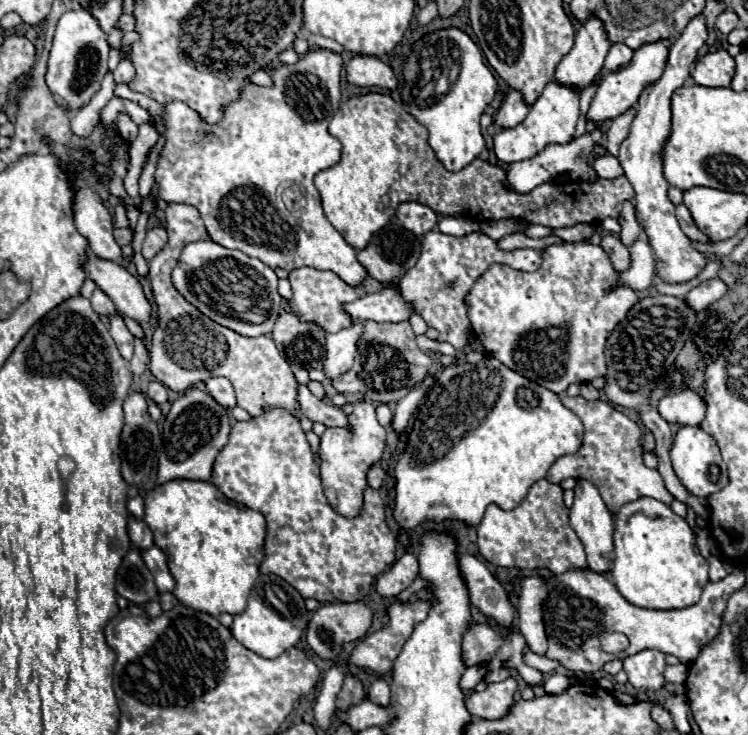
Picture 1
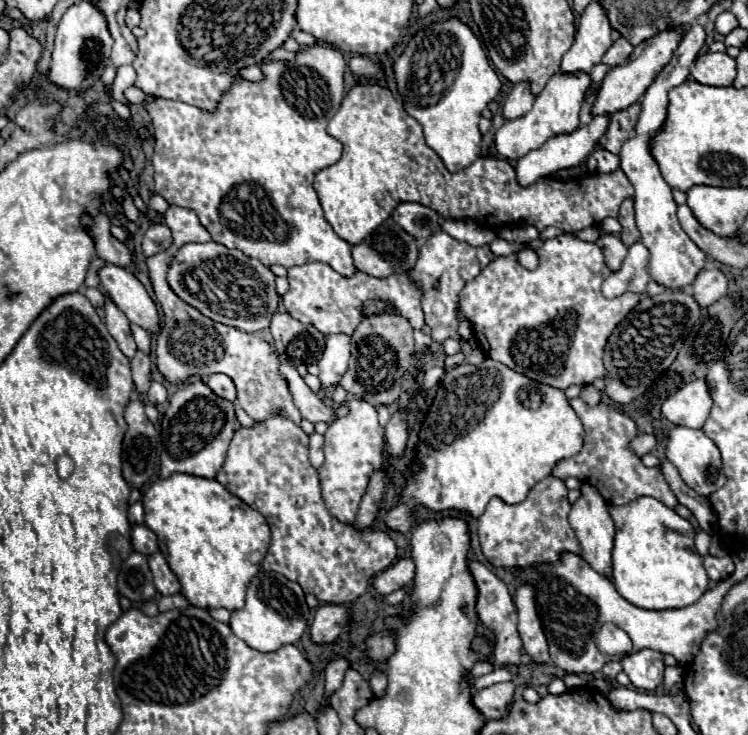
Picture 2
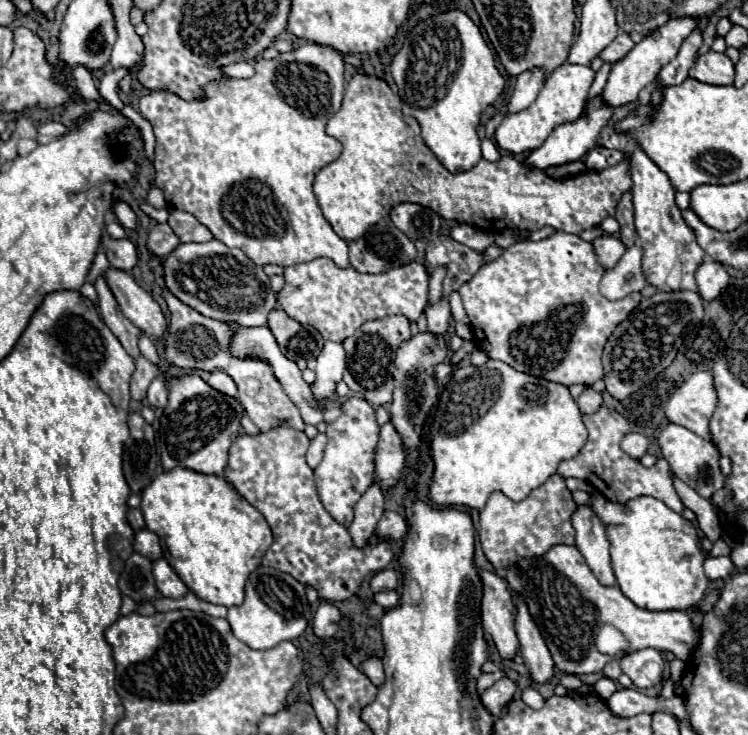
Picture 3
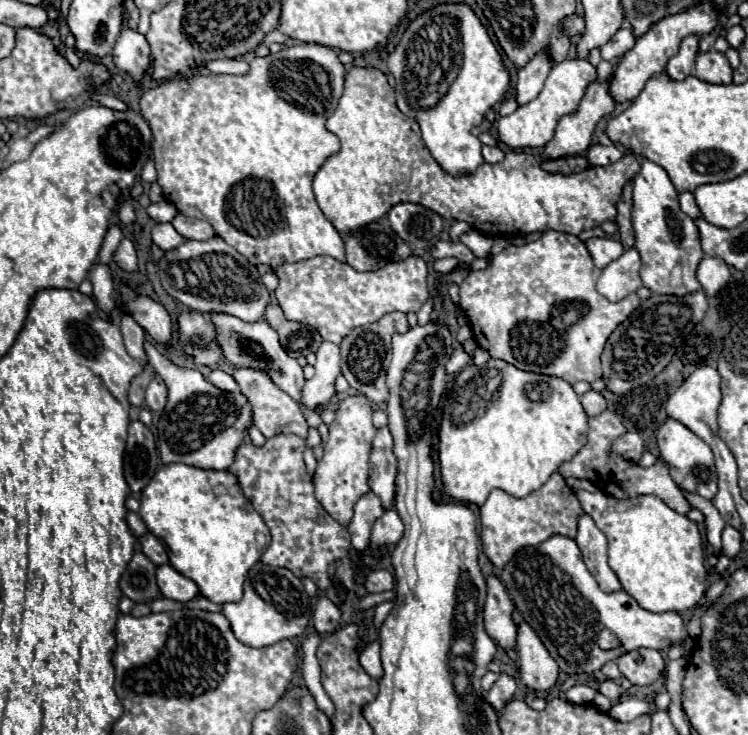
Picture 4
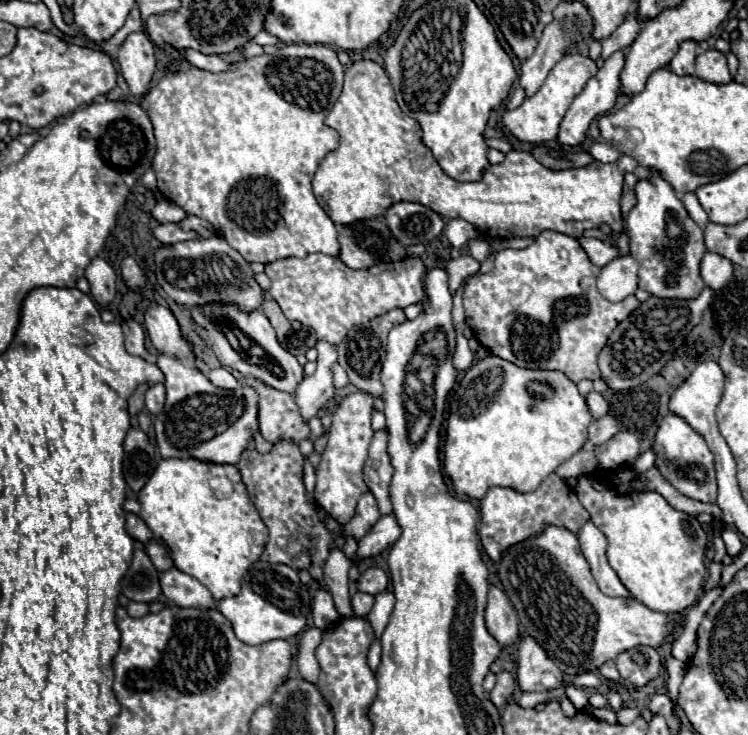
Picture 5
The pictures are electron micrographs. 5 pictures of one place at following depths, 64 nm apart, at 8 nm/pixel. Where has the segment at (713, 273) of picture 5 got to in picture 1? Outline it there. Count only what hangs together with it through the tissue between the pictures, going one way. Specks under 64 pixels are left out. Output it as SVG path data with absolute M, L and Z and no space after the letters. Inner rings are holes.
M716 278L716 280L708 280L708 282L692 288L692 290L684 296L684 300L686 300L686 304L688 304L694 312L702 312L702 310L708 308L712 302L720 300L720 298L726 294L726 290L728 290L726 284Z

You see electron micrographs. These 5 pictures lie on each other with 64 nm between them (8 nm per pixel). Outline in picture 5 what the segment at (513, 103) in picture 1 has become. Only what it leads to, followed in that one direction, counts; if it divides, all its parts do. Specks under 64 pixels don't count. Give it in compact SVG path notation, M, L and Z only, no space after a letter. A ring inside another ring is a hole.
M572 2L572 4L560 4L560 8L556 8L554 20L552 20L552 24L548 24L548 28L544 28L544 34L542 34L542 38L538 42L536 52L526 62L522 62L522 68L520 68L520 78L518 80L520 80L520 86L526 92L526 98L534 96L540 90L540 86L544 84L548 72L554 68L554 64L558 60L564 58L564 52L574 42L582 42L582 40L590 38L590 32L592 32L592 18L588 16L588 10L584 8L584 4Z

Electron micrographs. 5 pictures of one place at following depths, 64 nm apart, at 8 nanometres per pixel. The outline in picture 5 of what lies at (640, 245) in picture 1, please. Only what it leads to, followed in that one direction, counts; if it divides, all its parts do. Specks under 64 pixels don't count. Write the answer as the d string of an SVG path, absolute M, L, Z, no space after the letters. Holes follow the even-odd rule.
M632 254L618 256L606 264L598 276L598 292L610 300L620 302L638 288L638 260Z

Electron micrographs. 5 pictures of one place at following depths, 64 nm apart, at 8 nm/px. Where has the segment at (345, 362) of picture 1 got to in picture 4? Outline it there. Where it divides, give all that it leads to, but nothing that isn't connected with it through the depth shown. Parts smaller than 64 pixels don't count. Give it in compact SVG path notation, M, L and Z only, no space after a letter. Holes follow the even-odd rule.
M322 342L322 346L316 352L316 374L312 380L306 380L306 386L302 390L302 402L308 408L318 408L336 394L334 382L342 374L342 356L340 348L332 342Z

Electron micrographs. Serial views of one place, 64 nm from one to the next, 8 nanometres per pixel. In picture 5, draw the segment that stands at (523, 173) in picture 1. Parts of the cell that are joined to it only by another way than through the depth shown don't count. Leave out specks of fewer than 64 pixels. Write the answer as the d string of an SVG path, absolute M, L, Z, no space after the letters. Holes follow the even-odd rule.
M614 52L606 62L604 62L604 68L598 70L598 74L588 80L586 88L582 90L582 94L572 102L570 110L566 112L564 120L560 122L560 132L558 132L558 144L562 146L580 146L584 140L586 140L586 132L592 124L592 120L596 116L602 116L606 112L610 112L614 108L614 102L616 102L616 96L618 96L618 90L620 90L620 70L624 66L624 54L622 52Z

